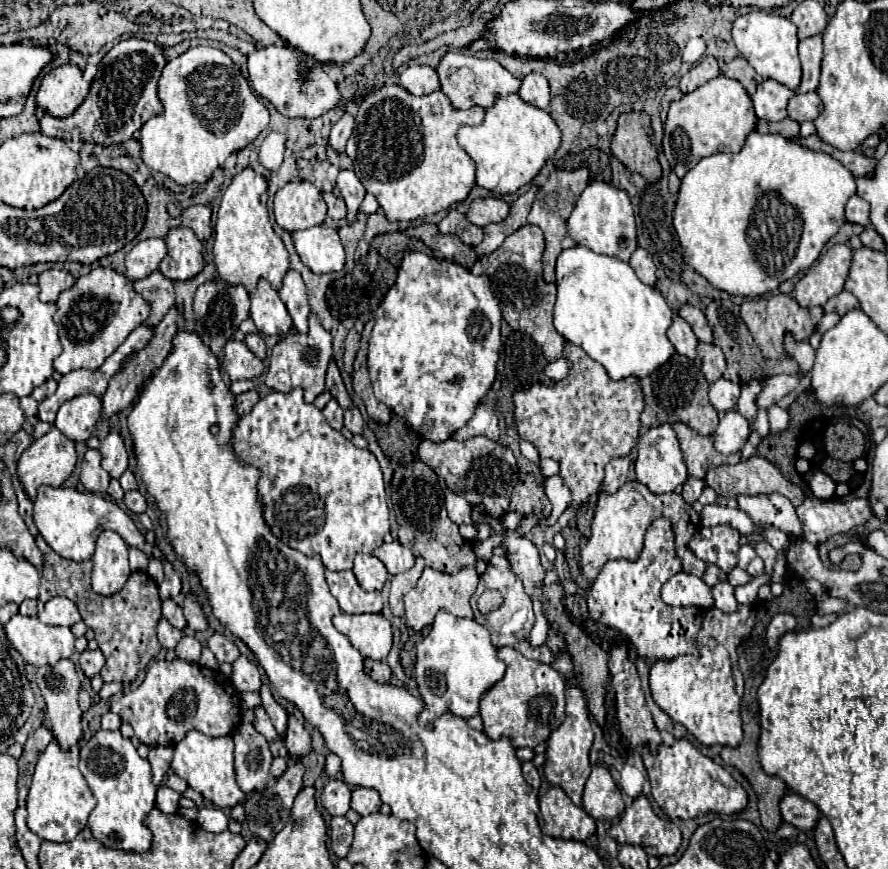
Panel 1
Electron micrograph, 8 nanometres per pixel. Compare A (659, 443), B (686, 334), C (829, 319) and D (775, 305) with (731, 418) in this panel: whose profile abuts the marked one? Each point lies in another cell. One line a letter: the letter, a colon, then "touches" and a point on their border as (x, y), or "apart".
A: apart
B: apart
C: apart
D: apart

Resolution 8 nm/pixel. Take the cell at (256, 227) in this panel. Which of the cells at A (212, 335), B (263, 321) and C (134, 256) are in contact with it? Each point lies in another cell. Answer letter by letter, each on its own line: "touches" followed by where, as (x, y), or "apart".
A: touches (233, 284)
B: touches (267, 280)
C: apart

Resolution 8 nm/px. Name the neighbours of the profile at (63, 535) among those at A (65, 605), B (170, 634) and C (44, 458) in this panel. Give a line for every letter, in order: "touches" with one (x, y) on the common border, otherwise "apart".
A: apart
B: apart
C: touches (45, 484)

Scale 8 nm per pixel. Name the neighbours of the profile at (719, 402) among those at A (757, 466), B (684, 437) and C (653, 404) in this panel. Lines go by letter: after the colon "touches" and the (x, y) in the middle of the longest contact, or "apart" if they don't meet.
A: apart
B: apart
C: touches (710, 402)

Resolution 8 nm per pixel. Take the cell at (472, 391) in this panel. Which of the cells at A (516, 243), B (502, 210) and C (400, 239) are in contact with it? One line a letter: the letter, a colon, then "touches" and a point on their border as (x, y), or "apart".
A: touches (491, 289)
B: apart
C: touches (403, 256)

